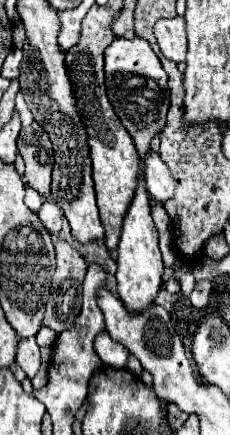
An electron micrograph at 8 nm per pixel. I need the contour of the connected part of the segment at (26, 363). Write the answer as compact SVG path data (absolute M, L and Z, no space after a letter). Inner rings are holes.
M26 338L20 342L18 354L16 354L16 362L20 364L20 368L26 372L28 378L36 376L36 370L40 368L40 346L36 344L36 338Z

